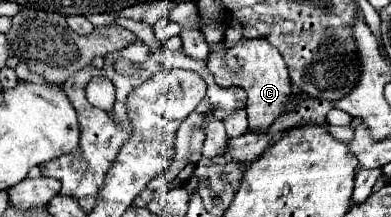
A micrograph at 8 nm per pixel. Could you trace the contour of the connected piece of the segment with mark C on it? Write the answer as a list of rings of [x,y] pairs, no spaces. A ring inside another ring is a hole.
[[[243,39],[233,49],[219,47],[211,51],[207,67],[213,73],[219,87],[241,87],[247,91],[249,101],[245,111],[249,119],[249,129],[253,133],[267,133],[275,119],[291,109],[293,89],[285,61],[281,59],[281,55],[277,55],[277,51],[273,51],[273,47],[269,47],[269,43],[265,43],[265,39],[251,39],[249,43],[245,43]]]

